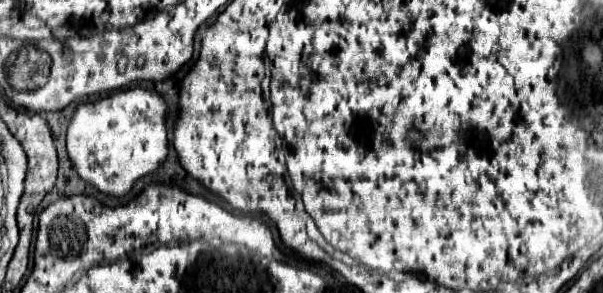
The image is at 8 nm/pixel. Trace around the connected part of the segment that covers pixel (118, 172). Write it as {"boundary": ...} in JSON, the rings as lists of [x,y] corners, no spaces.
{"boundary":[[[134,87],[134,89],[118,91],[94,103],[82,103],[74,109],[72,119],[68,123],[68,131],[66,131],[68,157],[82,181],[92,183],[98,191],[106,195],[124,197],[126,193],[130,193],[130,189],[140,177],[158,171],[160,165],[168,159],[166,119],[168,119],[168,105],[164,97],[154,89]]]}

